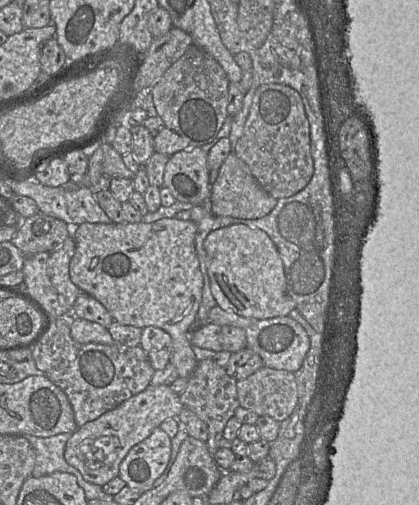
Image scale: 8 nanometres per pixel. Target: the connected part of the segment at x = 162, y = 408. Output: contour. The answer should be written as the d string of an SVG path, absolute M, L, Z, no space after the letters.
M150 385L97 419L78 427L66 442L64 458L79 470L84 480L103 486L119 476L119 466L134 445L147 438L163 421L178 418L183 408L179 395L170 386Z

